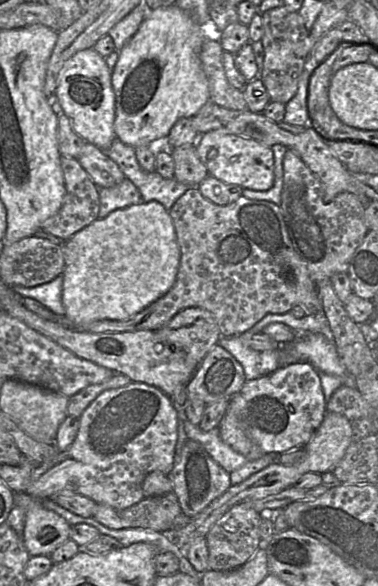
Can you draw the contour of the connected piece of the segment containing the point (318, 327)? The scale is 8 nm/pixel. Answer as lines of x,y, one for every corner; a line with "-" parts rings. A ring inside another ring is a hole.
290,312
285,314
268,314
257,322
250,330
251,333
262,333
271,323
282,323
289,326
296,333
323,333
328,334
328,322
322,314
309,314
302,318
294,317

